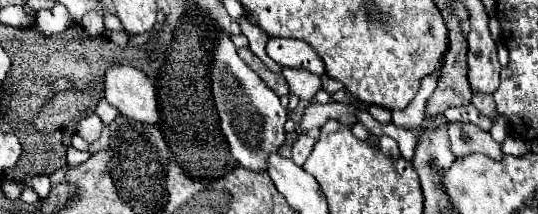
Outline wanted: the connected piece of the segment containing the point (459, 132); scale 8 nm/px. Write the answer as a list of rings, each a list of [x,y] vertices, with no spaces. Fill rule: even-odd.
[[[451,123],[449,125],[449,139],[451,139],[451,151],[455,157],[467,157],[471,153],[483,153],[491,159],[503,159],[501,143],[497,143],[487,131],[479,129],[477,125],[469,123]]]

